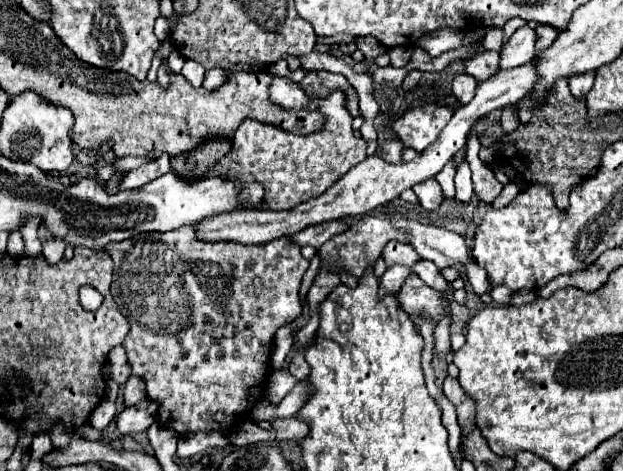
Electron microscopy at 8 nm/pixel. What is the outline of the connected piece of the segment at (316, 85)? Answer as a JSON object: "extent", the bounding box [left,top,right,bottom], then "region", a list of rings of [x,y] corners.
{"extent":[301,70,359,116],"region":[[[313,70],[309,72],[303,80],[301,80],[301,86],[309,92],[309,94],[315,94],[315,96],[327,96],[329,92],[333,90],[343,90],[347,94],[347,108],[353,116],[359,116],[359,98],[353,90],[353,86],[347,82],[345,76],[341,74],[333,74],[333,72],[325,72],[325,70]]]}

